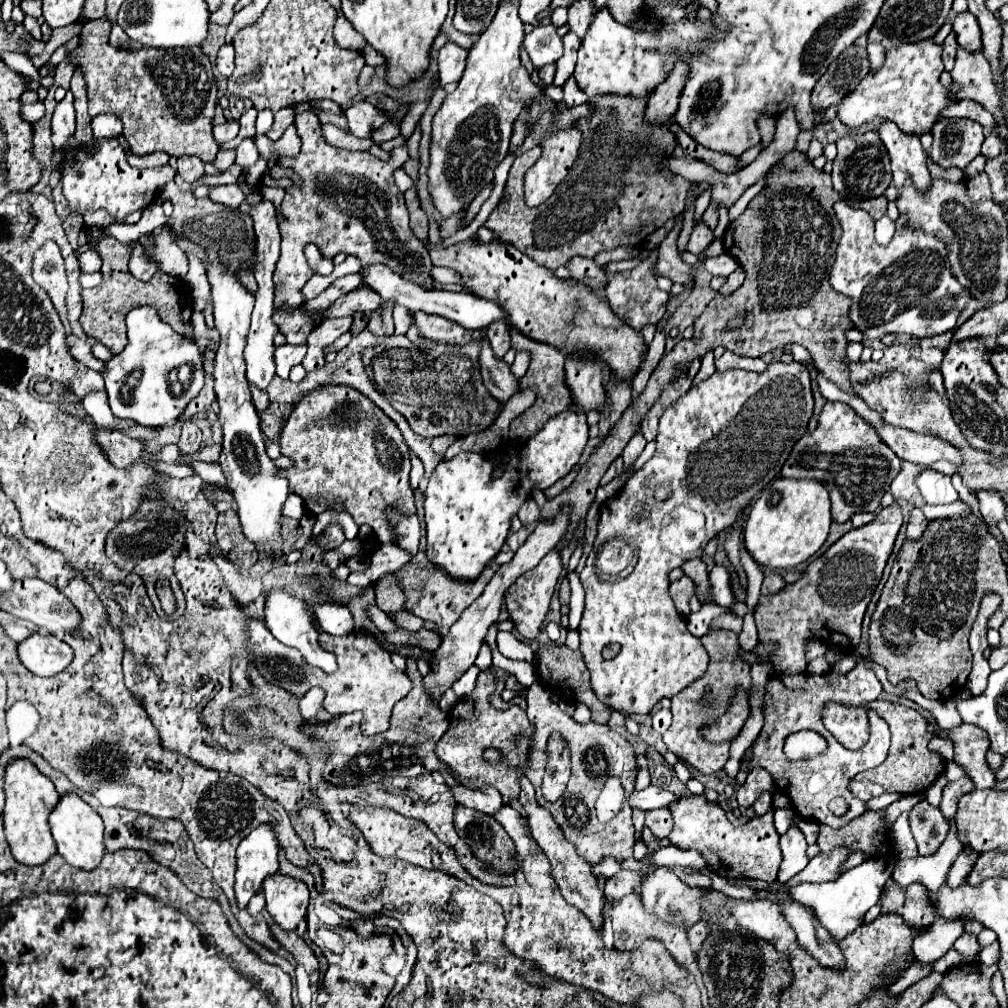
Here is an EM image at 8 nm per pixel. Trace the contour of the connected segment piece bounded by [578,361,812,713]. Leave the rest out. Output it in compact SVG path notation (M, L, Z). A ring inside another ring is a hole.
M772 361L766 371L754 373L744 369L734 371L716 371L698 387L690 389L684 397L680 397L674 405L670 405L658 427L656 437L656 453L654 457L636 471L626 485L616 493L614 499L608 499L600 507L598 521L598 537L594 541L594 549L588 555L586 567L580 573L580 581L586 589L586 607L578 627L580 633L580 651L586 659L586 665L592 675L592 689L598 699L612 709L622 713L648 713L662 697L674 697L680 689L690 685L696 677L704 673L708 667L708 653L700 645L700 641L686 629L686 619L676 611L672 597L668 593L668 573L682 563L701 557L709 541L704 541L702 549L694 555L674 555L664 551L658 539L660 521L666 513L670 513L676 505L690 505L692 509L702 509L706 515L706 539L712 539L718 531L730 527L738 515L758 497L758 493L780 473L786 463L794 443L806 433L808 421L812 419L812 393L810 393L810 371L806 365L792 361ZM664 485L670 489L670 497L658 501L654 497L654 489ZM622 538L632 549L633 557L628 566L634 567L634 573L608 581L602 579L596 569L596 555L604 543ZM608 643L620 643L620 653L606 661L600 657L600 651Z

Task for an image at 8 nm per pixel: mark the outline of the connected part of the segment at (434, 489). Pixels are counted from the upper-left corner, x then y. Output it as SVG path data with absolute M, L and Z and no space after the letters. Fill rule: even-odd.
M562 411L550 417L536 435L532 435L528 441L520 445L508 443L500 447L502 451L492 451L492 453L460 453L448 463L436 465L428 481L428 489L424 493L428 559L456 579L474 579L486 567L486 563L494 559L496 553L502 549L512 525L512 517L518 515L518 509L530 499L530 495L536 489L544 491L550 485L554 485L558 479L568 475L568 471L578 463L586 441L588 441L586 413ZM498 467L504 467L504 473L500 477L494 477L494 471Z

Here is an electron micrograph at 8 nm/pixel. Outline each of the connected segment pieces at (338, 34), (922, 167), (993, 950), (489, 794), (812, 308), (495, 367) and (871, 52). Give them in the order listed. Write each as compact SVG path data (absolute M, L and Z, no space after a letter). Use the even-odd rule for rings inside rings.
M342 15L338 17L336 21L336 27L334 27L334 39L340 47L344 49L356 49L356 51L362 51L366 47L366 39L352 27L352 23L348 19L344 19Z
M884 119L878 127L878 135L892 161L894 185L900 187L906 177L912 177L914 185L924 191L932 179L926 169L926 151L922 149L920 137L916 133L904 133L888 119Z
M996 941L990 947L986 947L986 949L980 951L980 961L984 965L992 965L992 963L998 961L998 943Z
M452 787L454 799L470 809L482 811L486 815L496 815L504 803L502 803L502 795L494 789L494 787L480 787L480 789L468 789L468 787Z
M798 149L786 153L764 175L764 179L766 187L748 203L748 209L734 223L730 223L724 235L724 253L736 257L740 267L746 269L742 287L738 287L730 295L716 293L706 311L696 319L692 339L678 341L676 347L660 359L658 367L648 379L646 389L630 403L622 419L612 427L604 443L588 459L588 463L582 465L574 483L558 497L554 497L548 505L544 505L544 509L540 511L542 519L554 517L554 513L558 513L560 505L564 503L572 503L574 507L570 529L556 545L556 549L562 549L564 541L574 537L572 533L580 517L594 501L596 489L610 461L622 455L630 437L640 429L640 423L652 403L668 385L672 385L680 375L686 373L694 359L702 359L708 351L722 345L736 355L760 357L768 351L782 349L788 343L798 343L808 349L816 369L828 381L836 383L842 391L856 395L848 381L848 365L844 363L848 349L846 331L854 327L850 321L852 299L838 293L830 285L830 269L836 259L836 245L842 233L840 223L834 215L834 203L842 201L842 195L834 191L830 173L816 169L808 161L806 153ZM750 241L754 241L754 245ZM738 317L744 319L742 327L728 329L728 323Z
M486 335L480 337L480 373L484 387L500 403L506 403L518 391L518 379L510 373L510 367L502 359L494 357Z
M870 43L868 45L868 61L870 61L870 71L878 71L880 69L880 63L884 63L884 47L878 45L878 43Z

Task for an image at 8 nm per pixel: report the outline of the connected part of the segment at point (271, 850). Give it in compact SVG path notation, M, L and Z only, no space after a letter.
M272 823L258 825L238 845L236 871L236 899L240 909L248 905L250 897L262 887L264 877L278 871L278 841Z

